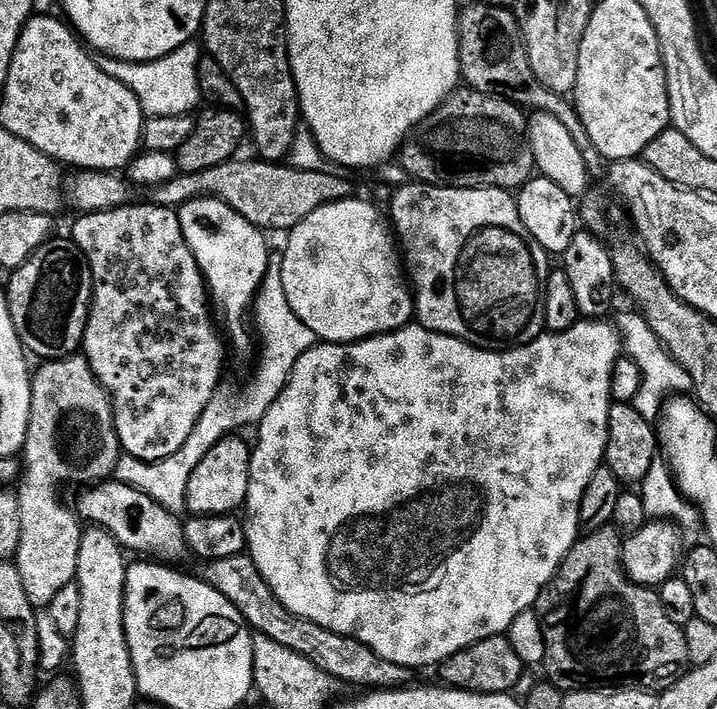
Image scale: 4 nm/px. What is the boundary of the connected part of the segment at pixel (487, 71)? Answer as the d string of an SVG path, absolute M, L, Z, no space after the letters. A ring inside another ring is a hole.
M484 2L484 4L472 4L463 9L460 14L460 68L462 71L462 80L465 85L471 91L474 92L486 92L491 94L493 97L500 98L503 97L505 94L512 94L508 92L516 92L516 96L514 95L514 100L517 105L523 106L525 104L528 107L528 110L535 110L537 112L547 112L549 116L553 116L554 118L558 118L558 122L562 122L562 126L566 126L566 130L570 130L570 138L574 138L574 142L578 142L581 146L588 146L590 145L590 134L586 134L586 126L580 120L580 116L576 113L575 107L571 103L568 104L566 101L563 100L562 97L559 96L556 92L551 92L548 88L543 88L540 84L532 84L532 75L534 75L534 69L530 61L528 61L528 49L526 47L526 41L524 38L524 30L521 24L521 21L518 19L516 20L515 11L506 9L506 8L494 8L492 7L491 3Z

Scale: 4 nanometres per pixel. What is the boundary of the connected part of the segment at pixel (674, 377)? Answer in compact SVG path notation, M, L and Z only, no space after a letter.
M632 311L624 313L616 320L625 353L640 368L642 374L642 387L633 398L632 405L644 418L655 421L663 411L666 398L676 393L689 393L693 389L693 379L686 374L685 368L669 355L664 344L650 329L644 316Z

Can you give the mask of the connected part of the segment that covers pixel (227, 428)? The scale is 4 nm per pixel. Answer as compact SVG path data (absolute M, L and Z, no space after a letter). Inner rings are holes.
M217 394L215 398L210 400L210 405L206 406L206 410L203 411L202 418L199 419L193 434L190 434L186 445L182 446L178 454L154 463L146 463L143 460L135 459L133 456L123 455L119 466L116 468L117 479L142 490L172 513L176 515L185 513L187 511L190 478L194 470L197 469L199 462L220 440L224 439L225 435L240 430L237 424L232 424L232 412L228 412L228 408L236 408L236 404L240 404L240 395L223 396Z

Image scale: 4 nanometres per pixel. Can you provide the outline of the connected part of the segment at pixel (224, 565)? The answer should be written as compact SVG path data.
M241 554L234 558L209 560L203 565L202 579L205 584L222 593L226 599L239 610L253 633L274 638L286 646L286 650L294 650L294 654L302 654L302 658L310 658L318 670L330 674L332 679L344 684L357 684L360 690L387 690L402 688L413 683L413 669L390 662L382 658L370 646L358 642L349 636L326 630L282 606L278 598L270 590L270 586L262 578L258 566L254 566L252 557Z

